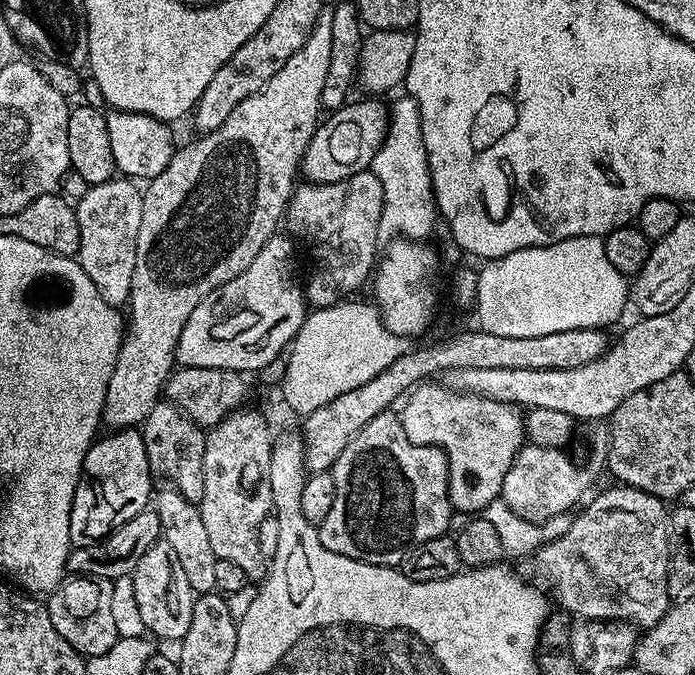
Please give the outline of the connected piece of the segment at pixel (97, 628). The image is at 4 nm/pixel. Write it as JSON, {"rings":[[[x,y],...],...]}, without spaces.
{"rings":[[[69,575],[47,597],[46,607],[50,614],[50,622],[54,622],[54,630],[74,646],[74,650],[85,658],[98,654],[106,654],[110,646],[117,640],[114,630],[110,594],[111,580],[99,580],[96,576]]]}

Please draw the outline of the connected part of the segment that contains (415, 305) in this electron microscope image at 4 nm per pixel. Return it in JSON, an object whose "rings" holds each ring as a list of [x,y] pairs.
{"rings":[[[396,238],[391,241],[392,244],[389,246],[388,250],[383,251],[382,257],[378,262],[378,269],[374,274],[374,284],[376,280],[376,297],[374,297],[375,303],[378,305],[380,309],[381,316],[384,317],[384,325],[389,328],[394,334],[398,334],[399,336],[403,336],[405,338],[413,338],[412,336],[420,336],[424,331],[427,330],[428,327],[432,324],[432,319],[436,316],[436,311],[440,308],[440,256],[435,252],[434,249],[428,245],[428,242],[424,240],[410,240],[407,238]]]}

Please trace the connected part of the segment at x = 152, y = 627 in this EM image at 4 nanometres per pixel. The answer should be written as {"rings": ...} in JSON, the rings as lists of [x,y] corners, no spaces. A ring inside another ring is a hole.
{"rings":[[[160,539],[154,546],[150,546],[150,550],[146,550],[146,554],[142,554],[142,562],[138,562],[131,578],[134,582],[134,598],[138,602],[145,629],[153,637],[173,642],[182,640],[186,631],[190,630],[196,596],[174,549],[164,539]]]}

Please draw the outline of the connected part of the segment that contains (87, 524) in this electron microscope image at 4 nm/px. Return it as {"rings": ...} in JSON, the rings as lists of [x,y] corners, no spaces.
{"rings":[[[136,428],[112,430],[107,434],[109,436],[101,435],[90,446],[80,471],[80,481],[74,490],[74,502],[70,510],[70,538],[73,548],[90,546],[106,539],[111,532],[118,530],[118,526],[130,522],[130,518],[145,511],[154,496],[154,473],[148,461],[143,435]]]}

